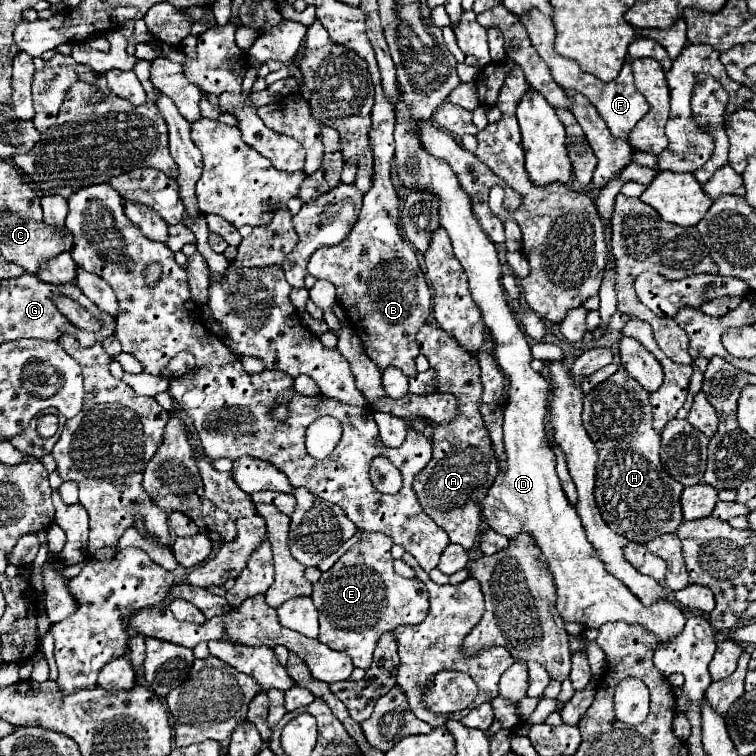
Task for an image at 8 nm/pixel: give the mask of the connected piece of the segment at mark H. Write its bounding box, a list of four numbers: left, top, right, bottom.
[583,376,683,544]

